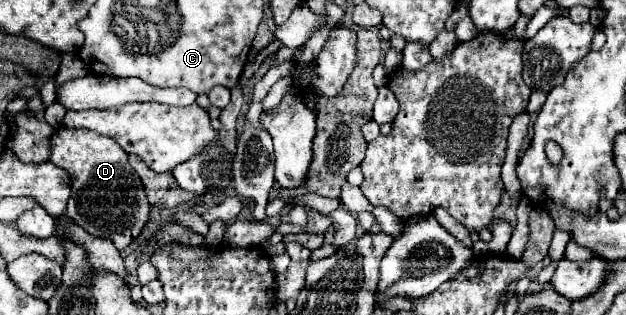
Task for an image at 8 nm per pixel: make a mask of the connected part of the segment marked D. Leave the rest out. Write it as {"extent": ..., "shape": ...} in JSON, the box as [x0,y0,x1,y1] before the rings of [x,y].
{"extent":[50,128,148,250],"shape":[[[60,128],[50,138],[50,162],[68,172],[72,194],[66,216],[96,238],[108,238],[124,250],[148,222],[148,198],[136,170],[128,164],[128,154],[110,138],[92,130]]]}

